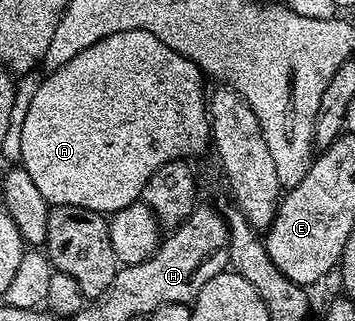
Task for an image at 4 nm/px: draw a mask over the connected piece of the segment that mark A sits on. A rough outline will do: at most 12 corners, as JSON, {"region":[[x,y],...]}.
{"region":[[147,30],[38,86],[20,167],[112,214],[211,144],[206,77]]}

